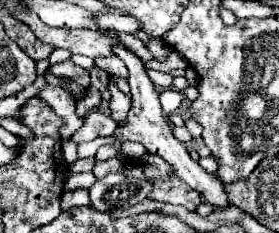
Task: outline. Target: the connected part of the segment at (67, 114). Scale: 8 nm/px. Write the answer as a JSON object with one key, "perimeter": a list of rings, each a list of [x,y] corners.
{"perimeter":[[[44,87],[38,93],[38,97],[42,101],[46,101],[58,117],[62,117],[62,121],[66,125],[66,139],[74,131],[78,131],[82,127],[84,117],[78,117],[76,115],[76,101],[72,101],[72,97],[68,95],[66,89],[62,89],[62,87]]]}

